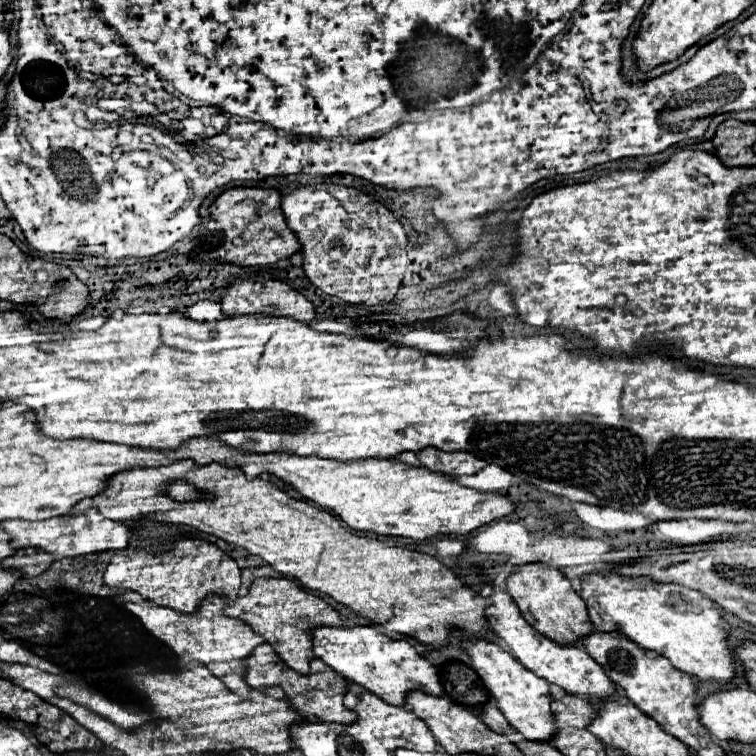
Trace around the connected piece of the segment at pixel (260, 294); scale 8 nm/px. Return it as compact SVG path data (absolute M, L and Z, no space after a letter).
M249 278L249 280L239 280L239 282L231 284L223 292L221 310L223 310L225 316L237 316L237 314L271 314L271 316L295 318L299 322L313 322L315 320L315 308L313 308L313 304L303 294L299 294L297 290L293 290L289 284L279 282L279 280L261 282L257 278L253 278L253 280Z

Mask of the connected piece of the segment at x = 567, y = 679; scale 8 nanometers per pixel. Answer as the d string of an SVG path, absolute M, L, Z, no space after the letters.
M493 586L493 604L485 610L485 616L493 628L493 632L511 648L511 652L517 656L517 660L531 672L535 672L539 678L545 678L549 684L557 684L567 694L581 694L591 696L597 700L611 698L617 692L617 686L611 682L611 678L605 674L605 670L579 646L561 646L547 636L539 634L535 628L531 628L525 618L521 616L517 604L513 598Z

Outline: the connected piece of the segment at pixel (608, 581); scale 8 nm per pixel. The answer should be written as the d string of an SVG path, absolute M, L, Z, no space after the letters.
M599 572L585 574L583 576L583 590L581 590L583 600L587 602L591 622L595 630L601 632L619 632L639 644L645 650L653 650L657 654L663 654L665 658L671 660L671 664L685 672L691 674L699 680L711 680L717 684L729 684L735 678L735 660L731 654L731 648L727 646L727 636L729 632L725 630L723 616L717 608L715 602L709 598L701 596L701 592L683 588L679 584L657 584L651 582L649 578L621 578L617 574L603 576Z

